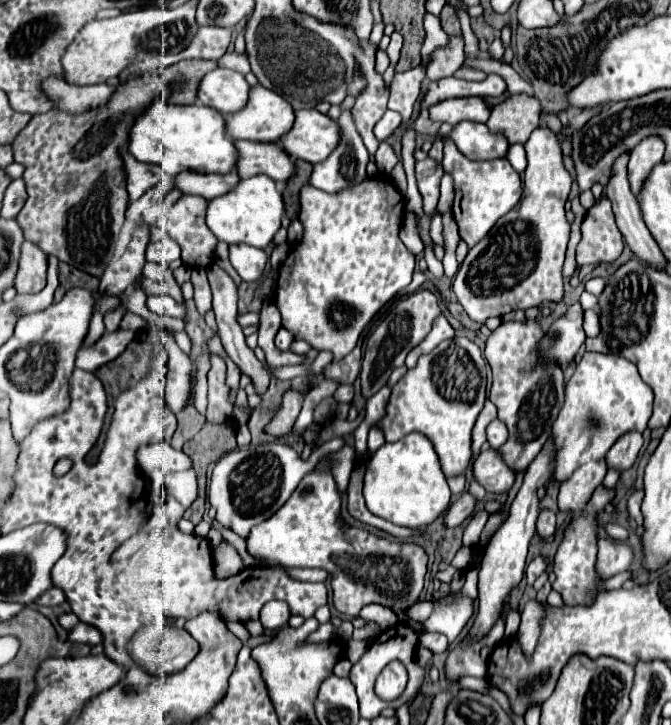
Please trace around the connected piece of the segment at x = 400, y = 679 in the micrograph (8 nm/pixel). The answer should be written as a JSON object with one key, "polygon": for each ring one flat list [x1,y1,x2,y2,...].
{"polygon":[[394,660,378,676,376,694,382,700,396,700,396,696,404,692,404,688,402,688,404,684,406,684,406,668,400,666,398,660]]}

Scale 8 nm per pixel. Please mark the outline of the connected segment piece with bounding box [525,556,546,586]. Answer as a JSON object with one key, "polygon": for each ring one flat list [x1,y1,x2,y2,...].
{"polygon":[[542,556,536,557,526,568,526,579,530,586,546,570,546,564]]}

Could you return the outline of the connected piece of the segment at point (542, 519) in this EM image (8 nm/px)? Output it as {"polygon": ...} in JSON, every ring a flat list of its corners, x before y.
{"polygon":[[542,510,538,514,536,528,538,528,540,536,552,536,554,530,556,530,556,514,552,510]]}

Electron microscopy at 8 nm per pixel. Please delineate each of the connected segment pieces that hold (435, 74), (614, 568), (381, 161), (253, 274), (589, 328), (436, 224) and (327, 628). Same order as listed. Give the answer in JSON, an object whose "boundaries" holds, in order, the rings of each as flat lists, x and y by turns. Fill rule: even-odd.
{"boundaries":[[[450,36,448,44,436,48,428,62,428,80,440,80,452,76,464,62,464,36]],[[600,538,598,542,598,572,606,578,624,572,632,566,634,550,626,542,616,542,612,538]],[[380,142,380,148,376,152,376,164,378,164,380,172,388,174,396,166,396,162,398,162,398,156,394,154,392,146,386,144,386,142]],[[234,244,230,246,230,262,244,282,260,282,264,276,268,256,260,248]],[[586,310,584,312,584,330,586,330,586,336,598,336,598,332,600,332,598,310]],[[434,214,432,216,432,222,430,222,430,238,436,244,442,244,442,216,440,214]],[[328,621,324,624,320,624,318,630,312,633,307,640,311,643,329,642,334,638,332,635,335,635,336,631,337,628]]]}

